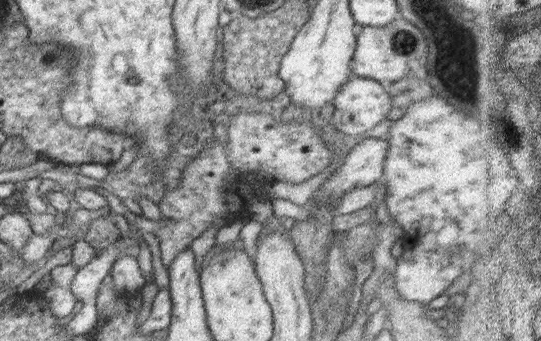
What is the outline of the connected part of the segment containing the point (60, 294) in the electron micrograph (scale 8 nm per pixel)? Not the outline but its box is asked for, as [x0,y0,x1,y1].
[42,264,80,321]

